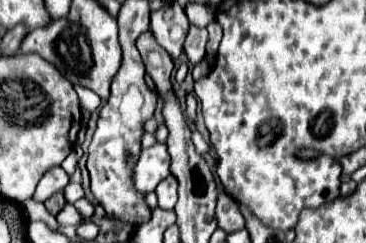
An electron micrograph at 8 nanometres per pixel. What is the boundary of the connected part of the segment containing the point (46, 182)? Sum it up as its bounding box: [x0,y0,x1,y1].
[33,167,69,203]

